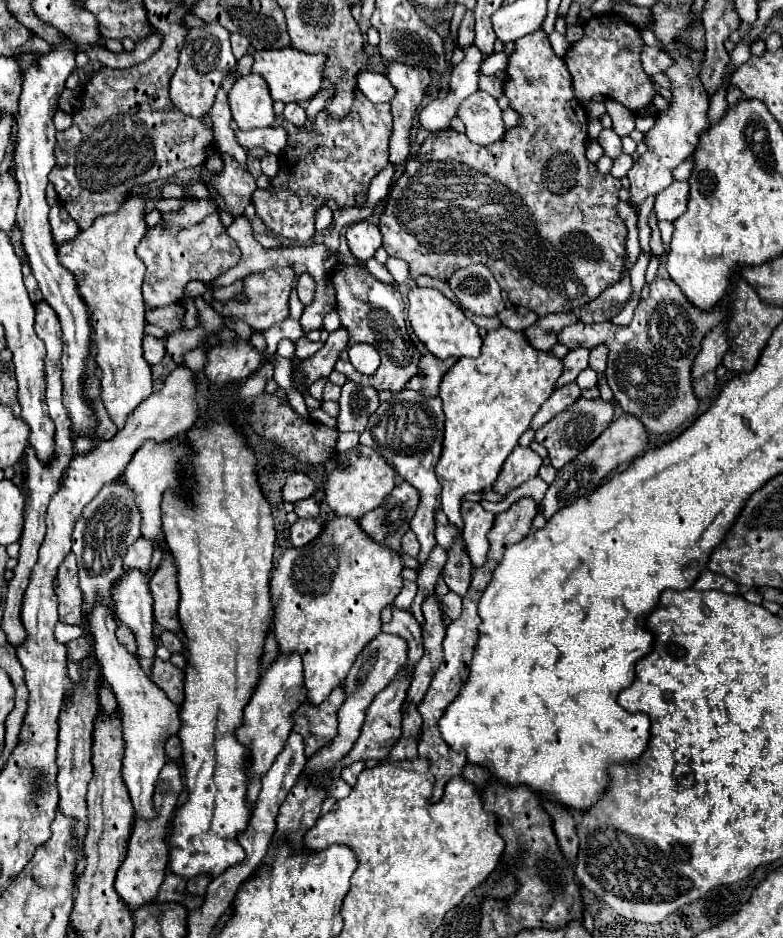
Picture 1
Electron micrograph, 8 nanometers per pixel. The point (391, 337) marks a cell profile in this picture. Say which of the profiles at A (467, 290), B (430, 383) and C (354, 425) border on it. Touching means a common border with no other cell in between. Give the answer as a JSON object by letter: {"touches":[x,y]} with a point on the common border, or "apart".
{"A":"apart","B":{"touches":[416,373]},"C":{"touches":[365,385]}}

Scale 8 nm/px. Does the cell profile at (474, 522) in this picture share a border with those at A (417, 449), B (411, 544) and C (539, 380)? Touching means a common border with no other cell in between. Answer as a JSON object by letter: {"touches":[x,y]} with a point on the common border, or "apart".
{"A":"apart","B":"apart","C":{"touches":[461,514]}}

